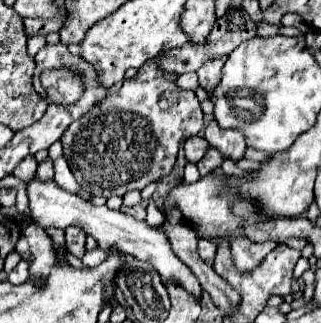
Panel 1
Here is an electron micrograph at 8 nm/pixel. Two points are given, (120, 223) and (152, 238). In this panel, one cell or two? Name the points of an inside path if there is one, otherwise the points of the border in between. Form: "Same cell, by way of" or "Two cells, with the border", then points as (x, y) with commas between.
Same cell, by way of (136, 232)

